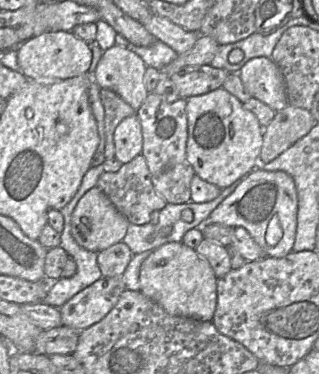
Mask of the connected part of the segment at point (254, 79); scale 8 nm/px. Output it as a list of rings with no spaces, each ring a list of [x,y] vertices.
[[[253,58],[237,74],[249,94],[274,111],[288,105],[284,77],[271,58]]]

